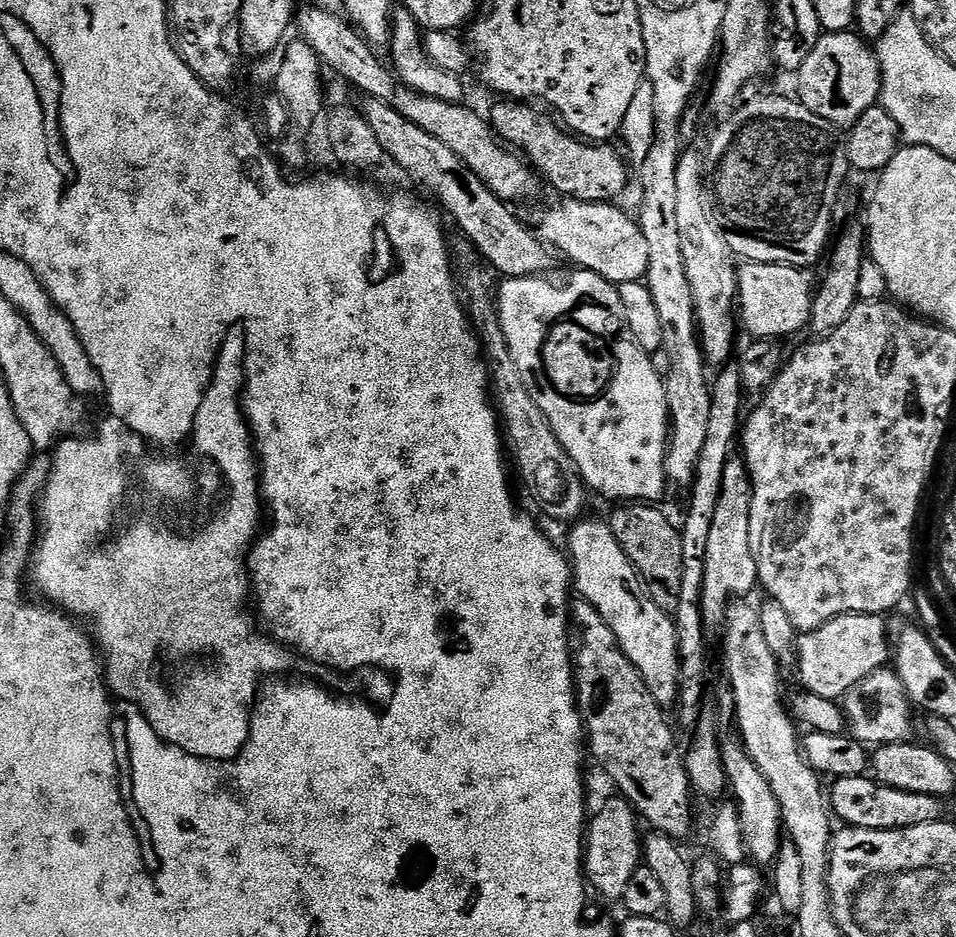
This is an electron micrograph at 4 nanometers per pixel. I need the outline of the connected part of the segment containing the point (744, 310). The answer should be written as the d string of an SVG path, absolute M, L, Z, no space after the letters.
M752 261L743 263L738 270L738 310L742 320L753 339L762 342L784 340L800 330L807 329L812 319L812 297L814 286L811 285L808 274L799 268L790 267L788 264L764 264Z

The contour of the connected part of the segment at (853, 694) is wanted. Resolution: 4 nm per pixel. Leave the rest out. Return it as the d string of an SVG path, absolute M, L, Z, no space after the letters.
M885 666L879 668L869 678L855 684L843 697L842 707L849 724L851 737L865 746L885 746L887 744L908 742L912 734L912 712L908 692L902 686L901 678L895 669Z

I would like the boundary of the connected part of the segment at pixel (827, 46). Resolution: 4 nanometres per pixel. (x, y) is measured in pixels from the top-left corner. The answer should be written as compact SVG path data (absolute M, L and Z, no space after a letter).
M855 31L824 32L818 38L800 70L795 73L796 92L800 103L826 118L836 128L851 129L866 110L878 104L880 98L880 59L873 45Z

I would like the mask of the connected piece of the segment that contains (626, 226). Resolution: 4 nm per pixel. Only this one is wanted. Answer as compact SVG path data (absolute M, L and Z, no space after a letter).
M564 198L559 202L561 204L556 204L553 208L548 208L536 216L534 234L539 240L544 241L547 247L555 250L563 259L565 256L566 259L573 260L577 269L598 274L617 286L632 284L635 280L643 281L647 277L650 250L646 250L646 238L642 238L640 225L633 217L631 220L622 209L616 208L620 206L612 202L595 204L571 198Z

